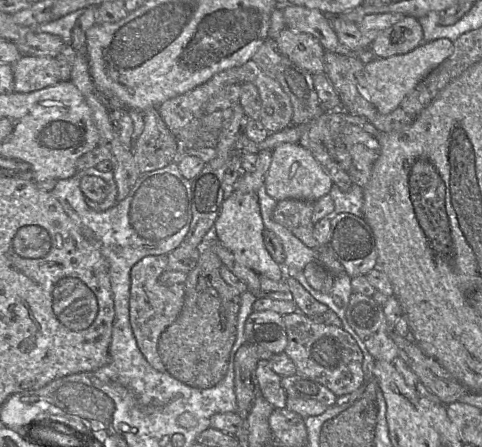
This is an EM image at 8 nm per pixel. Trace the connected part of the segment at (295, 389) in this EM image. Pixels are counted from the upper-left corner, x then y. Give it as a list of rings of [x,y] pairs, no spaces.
[[[304,374],[284,376],[280,383],[287,397],[316,400],[327,407],[336,402],[337,396],[332,391]]]

